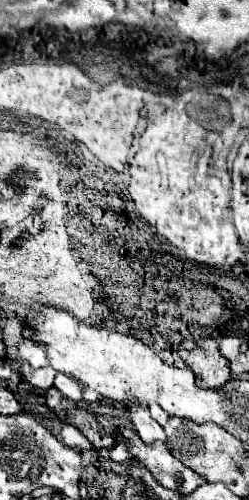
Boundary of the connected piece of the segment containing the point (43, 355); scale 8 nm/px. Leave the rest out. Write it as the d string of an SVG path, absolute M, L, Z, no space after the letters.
M21 339L19 345L17 345L17 351L19 351L21 359L29 361L33 371L49 365L49 361L47 361L47 345L45 343L37 343L33 339Z

